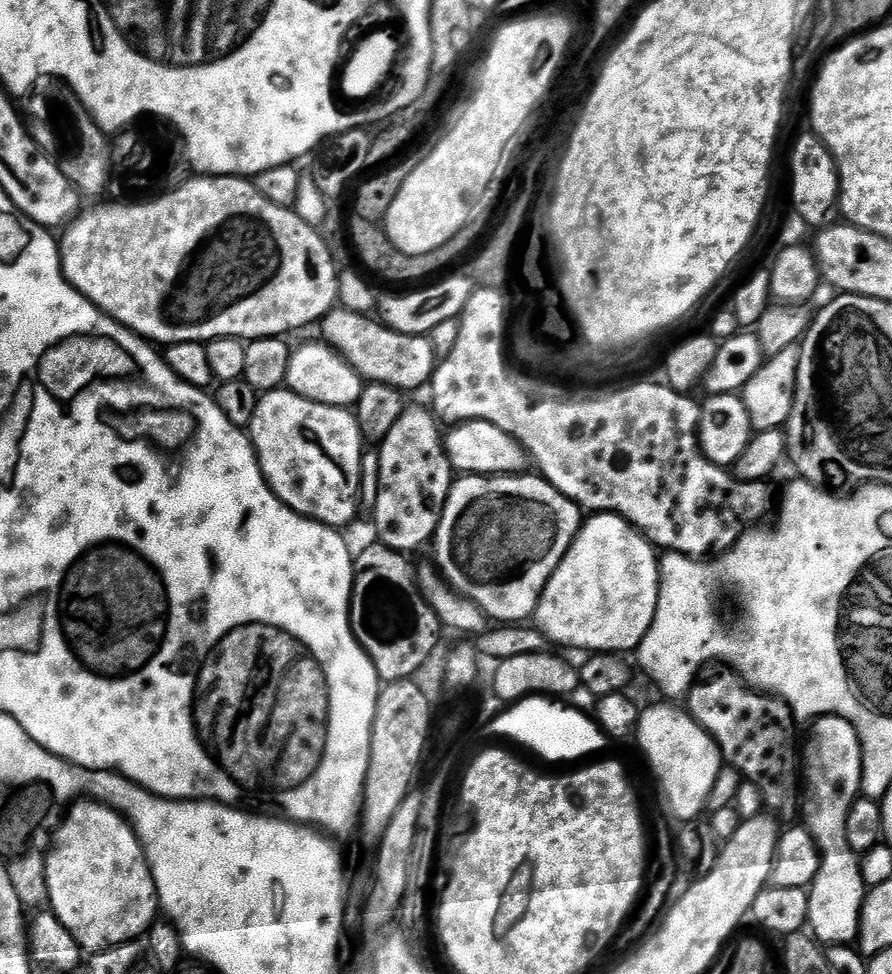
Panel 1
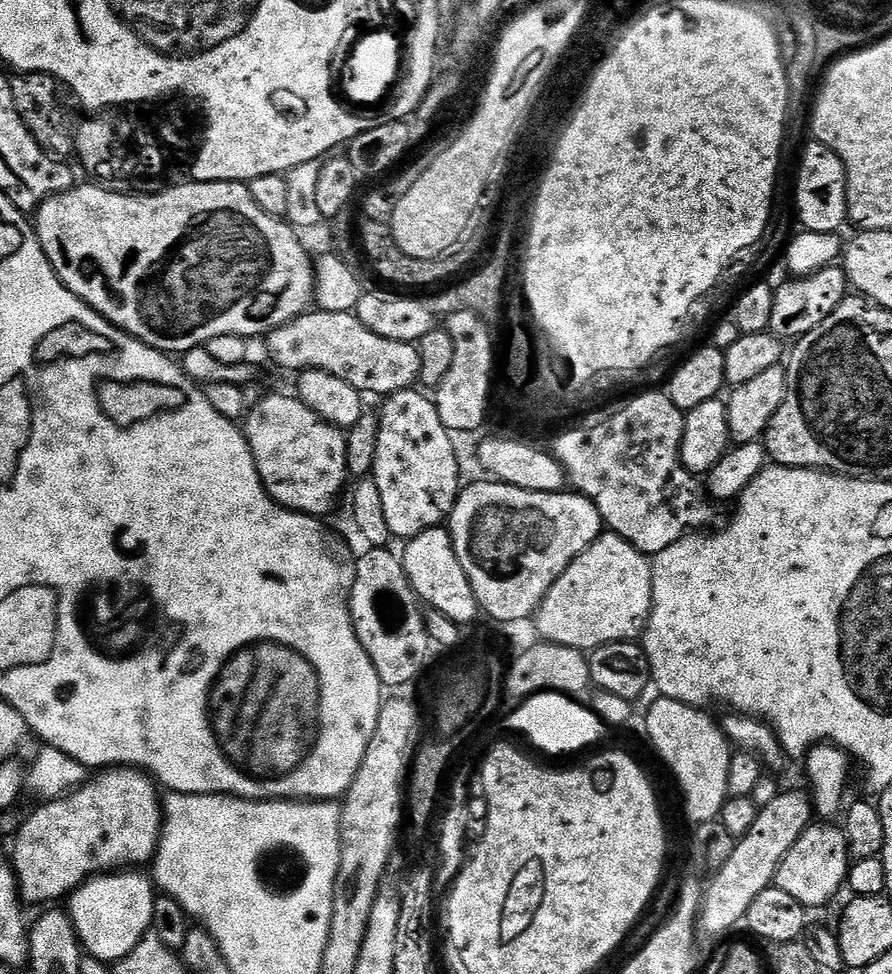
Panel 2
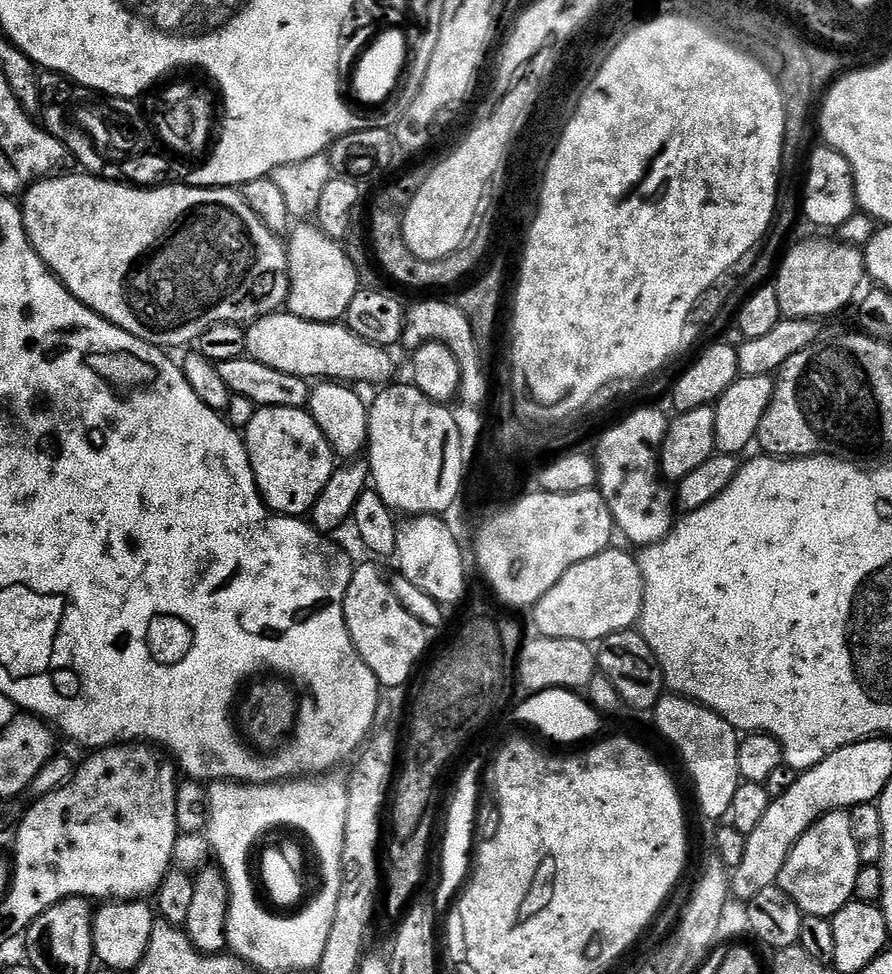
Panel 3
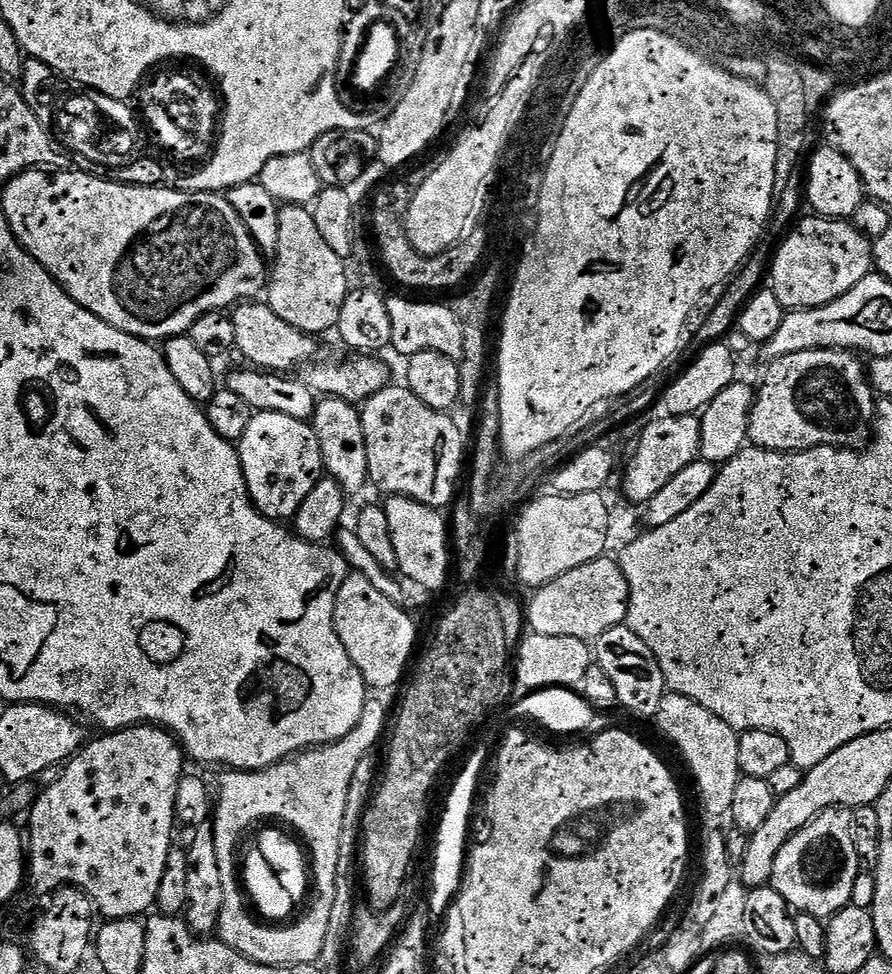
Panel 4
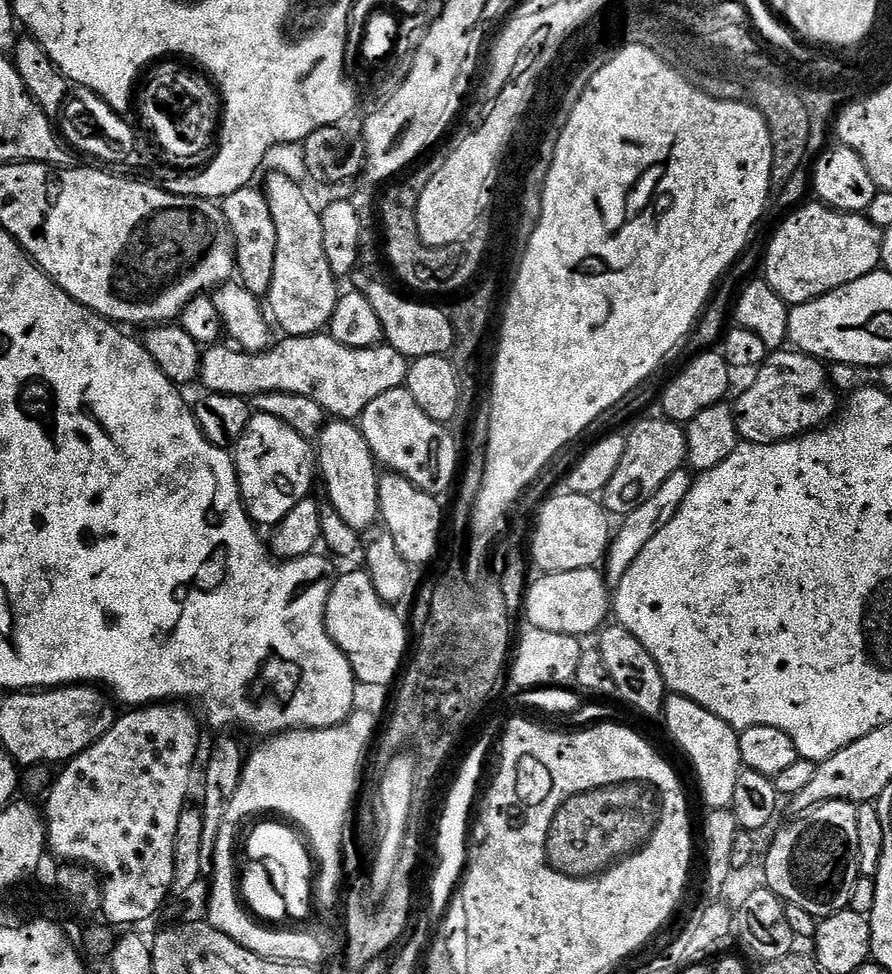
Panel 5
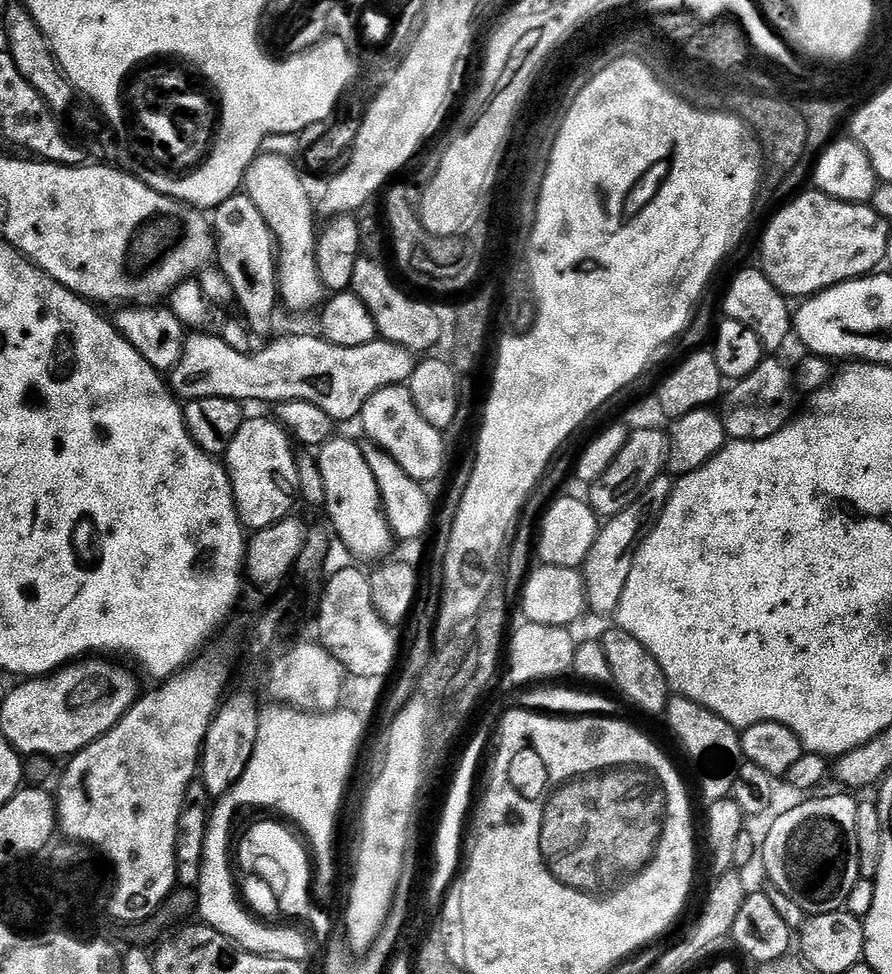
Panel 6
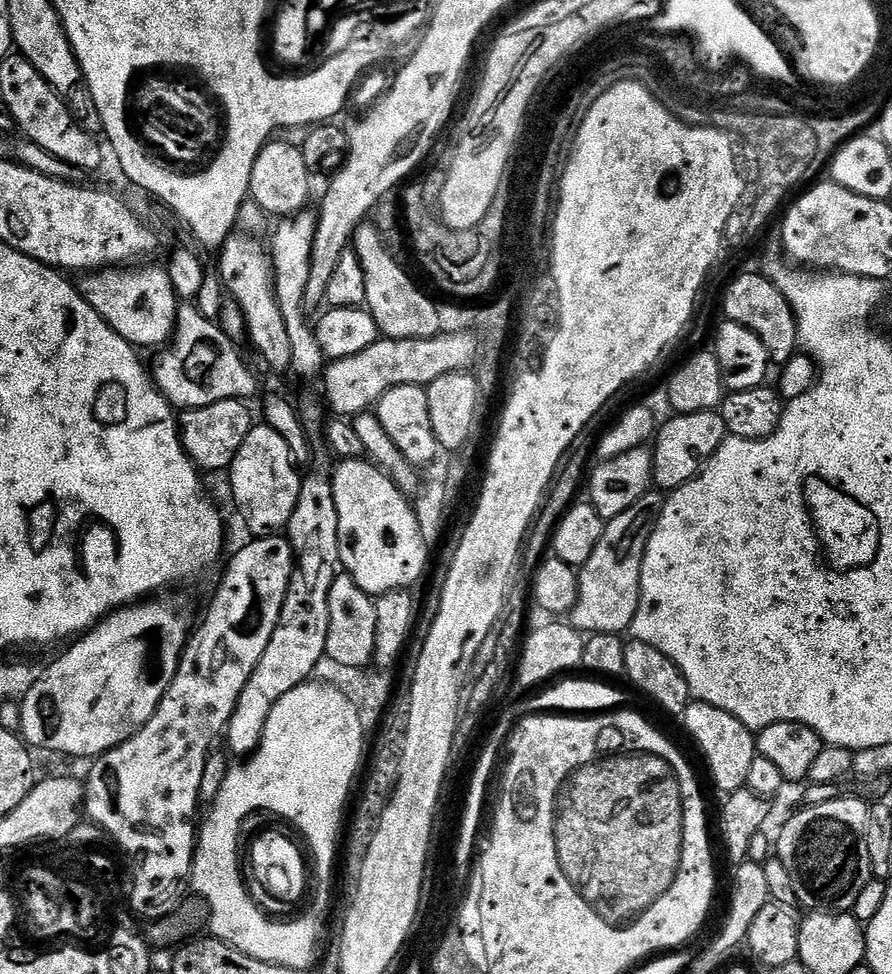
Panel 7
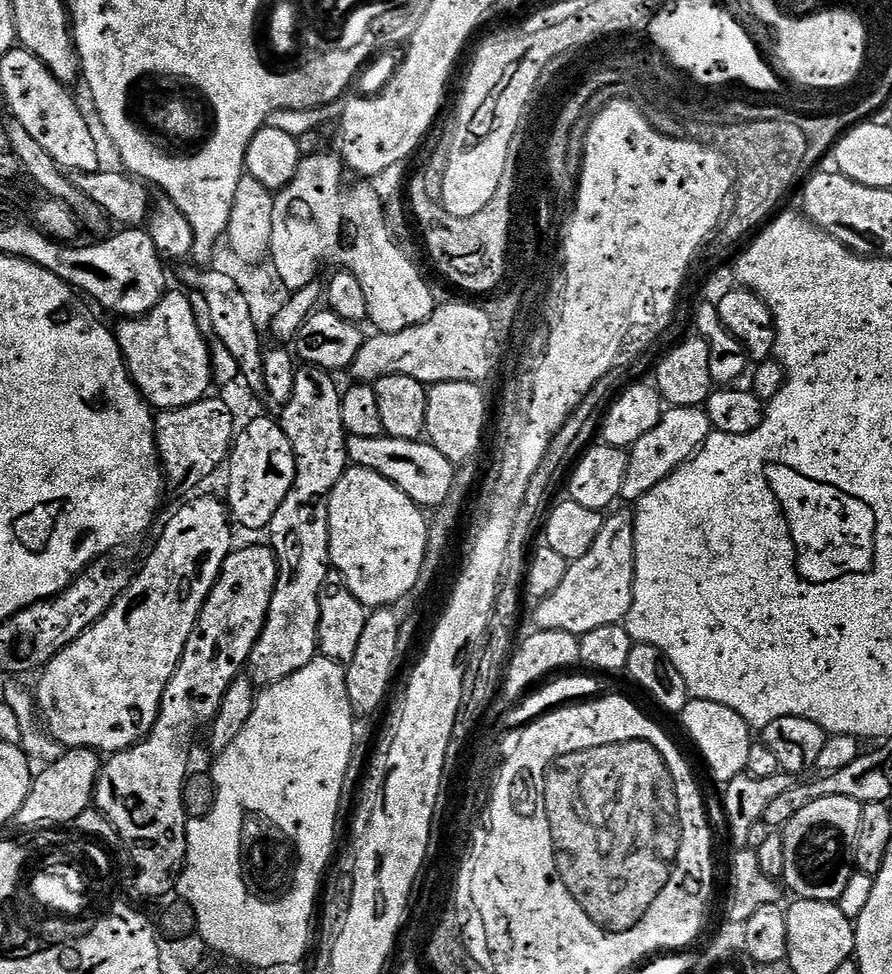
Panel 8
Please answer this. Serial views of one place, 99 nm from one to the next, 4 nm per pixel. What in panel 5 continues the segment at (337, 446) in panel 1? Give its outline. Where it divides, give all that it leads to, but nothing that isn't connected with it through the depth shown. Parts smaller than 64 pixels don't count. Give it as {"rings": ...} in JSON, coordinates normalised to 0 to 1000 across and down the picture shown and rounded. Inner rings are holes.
{"rings":[[[295,425],[284,426],[263,458],[262,471],[269,509],[284,538],[312,539],[325,524],[330,524],[330,520],[334,520],[334,515],[346,512],[350,485],[352,489],[357,480],[352,460],[342,448],[321,433]]]}

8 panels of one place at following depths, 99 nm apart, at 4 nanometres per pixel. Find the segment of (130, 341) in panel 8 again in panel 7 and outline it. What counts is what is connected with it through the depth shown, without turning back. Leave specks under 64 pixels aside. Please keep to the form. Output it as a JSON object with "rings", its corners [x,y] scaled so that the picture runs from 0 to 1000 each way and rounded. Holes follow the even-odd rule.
{"rings":[[[211,310],[203,311],[197,318],[195,344],[187,355],[174,362],[175,375],[169,375],[168,378],[175,398],[197,421],[230,419],[250,411],[274,411],[287,402],[287,386],[274,375],[274,370],[265,358],[266,354],[247,338],[241,328],[232,329],[229,324],[232,323],[224,316]]]}

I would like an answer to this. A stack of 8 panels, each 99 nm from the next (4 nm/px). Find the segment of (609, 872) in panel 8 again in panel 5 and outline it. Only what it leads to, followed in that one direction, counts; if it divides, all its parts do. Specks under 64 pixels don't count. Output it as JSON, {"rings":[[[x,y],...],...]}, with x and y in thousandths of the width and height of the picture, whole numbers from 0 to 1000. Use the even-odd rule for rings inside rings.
{"rings":[[[710,803],[706,805],[686,805],[683,809],[667,809],[647,817],[640,817],[619,841],[614,853],[614,886],[619,892],[631,899],[668,900],[680,894],[692,884],[725,866],[735,851],[738,839],[738,817],[725,805]]]}

